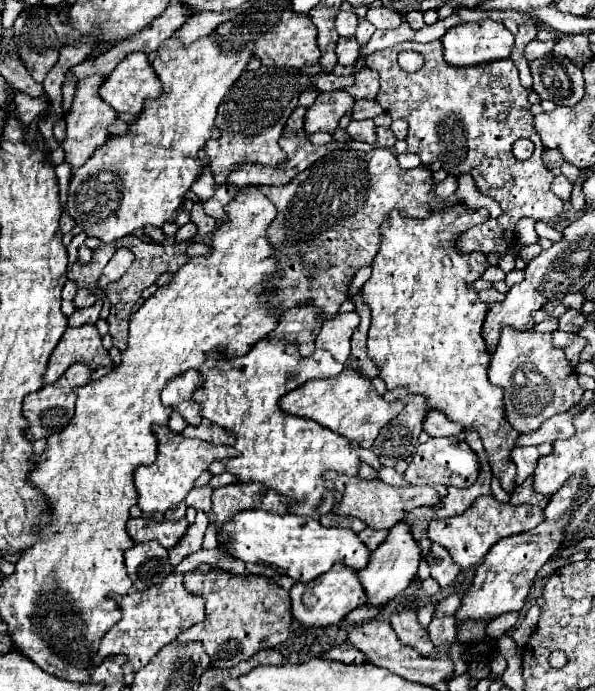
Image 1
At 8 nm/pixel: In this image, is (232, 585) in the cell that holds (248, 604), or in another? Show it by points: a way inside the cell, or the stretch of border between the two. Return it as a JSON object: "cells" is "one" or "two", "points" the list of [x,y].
{"cells":"one","points":[[245,591]]}

